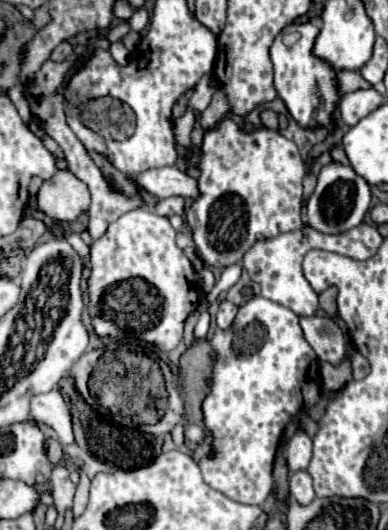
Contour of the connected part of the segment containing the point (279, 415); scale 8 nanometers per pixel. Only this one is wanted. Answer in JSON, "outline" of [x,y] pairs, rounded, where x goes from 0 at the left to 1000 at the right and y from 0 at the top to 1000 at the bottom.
{"outline":[[[652,558],[637,566],[616,581],[611,600],[590,623],[554,623],[544,634],[544,653],[559,664],[559,683],[544,713],[549,732],[523,758],[523,781],[528,804],[554,826],[554,864],[523,864],[513,872],[523,906],[606,947],[678,951],[709,917],[704,872],[740,796],[771,774],[807,766],[822,751],[822,675],[781,638],[765,592],[678,558]]]}

